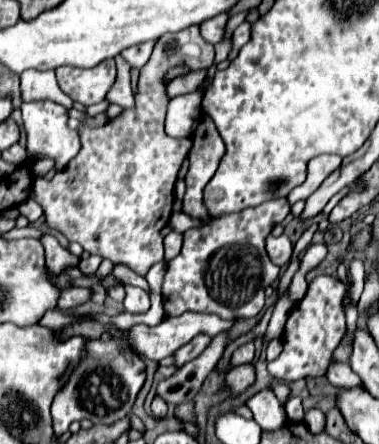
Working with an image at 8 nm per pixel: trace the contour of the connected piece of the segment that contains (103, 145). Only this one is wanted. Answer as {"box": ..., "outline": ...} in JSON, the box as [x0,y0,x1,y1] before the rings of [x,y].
{"box":[33,25,215,275],"outline":[[[191,25],[177,33],[165,33],[157,39],[149,61],[141,67],[137,79],[135,107],[123,109],[117,117],[107,119],[99,127],[89,127],[79,121],[81,151],[67,167],[51,181],[37,179],[33,185],[33,199],[43,207],[47,225],[63,233],[69,241],[77,241],[89,255],[101,255],[113,263],[125,263],[135,273],[145,275],[155,263],[163,259],[163,227],[169,223],[173,207],[173,189],[177,171],[191,151],[189,137],[169,137],[165,133],[165,111],[169,105],[165,75],[173,67],[187,67],[189,71],[209,69],[215,63],[215,49],[201,41],[199,27]]]}

